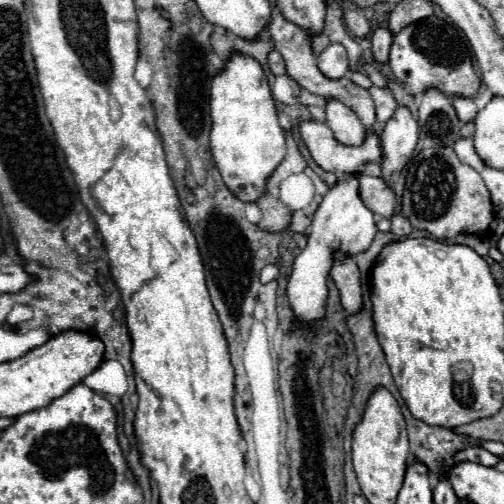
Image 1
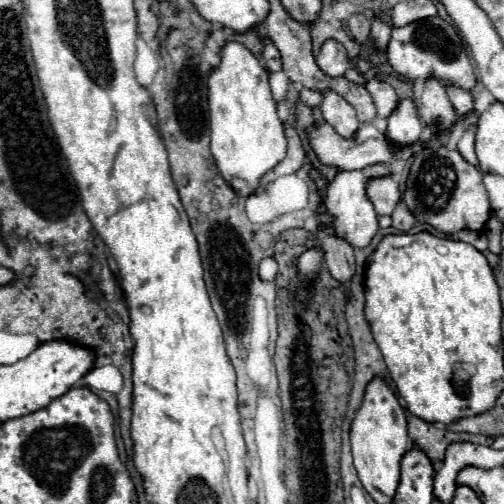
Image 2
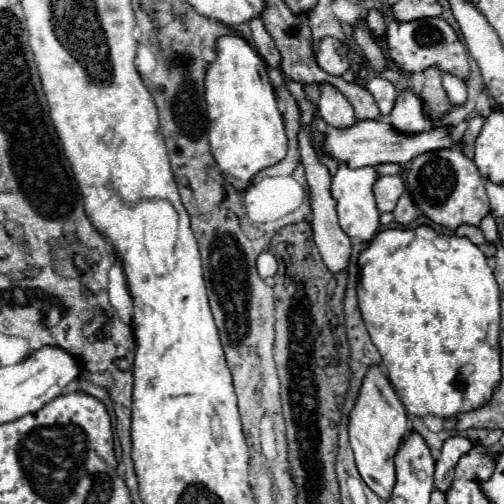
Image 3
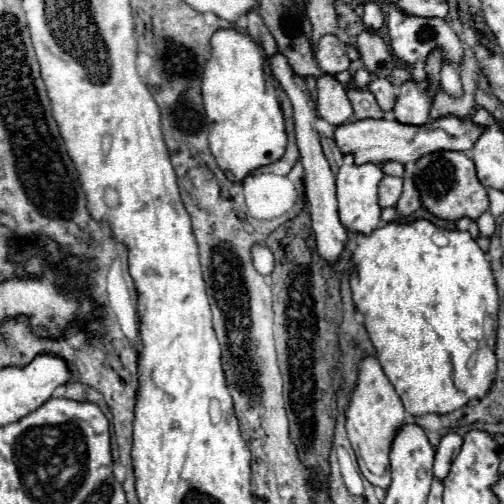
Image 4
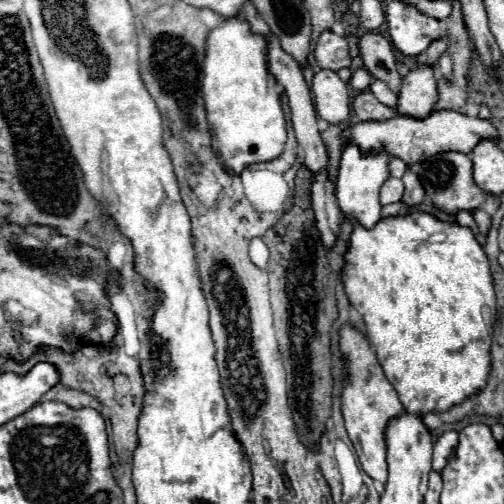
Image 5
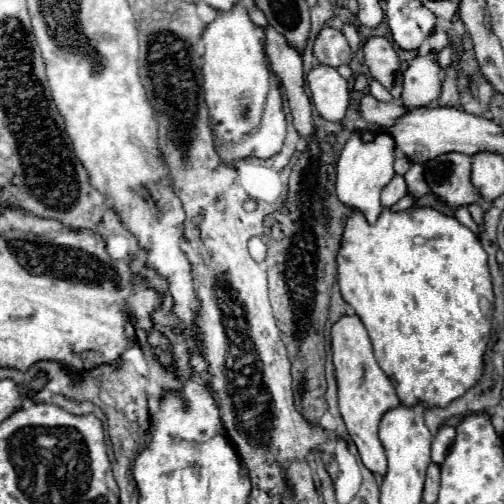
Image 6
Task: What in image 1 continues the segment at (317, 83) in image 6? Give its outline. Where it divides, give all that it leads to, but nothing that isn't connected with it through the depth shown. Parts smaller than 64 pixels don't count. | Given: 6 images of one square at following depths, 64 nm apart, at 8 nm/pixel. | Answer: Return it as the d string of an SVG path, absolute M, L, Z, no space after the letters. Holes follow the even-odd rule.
M328 100L326 104L326 124L334 132L334 138L344 146L360 146L366 138L366 128L360 124L358 116L338 100Z

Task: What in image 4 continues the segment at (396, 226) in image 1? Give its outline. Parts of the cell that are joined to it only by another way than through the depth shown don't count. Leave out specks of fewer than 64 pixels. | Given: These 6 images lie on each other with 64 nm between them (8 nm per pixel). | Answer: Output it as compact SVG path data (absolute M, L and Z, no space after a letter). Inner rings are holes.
M404 178L404 192L396 204L396 212L402 218L408 218L412 212L416 212L420 208L420 196L418 190L414 186L414 182L410 178Z

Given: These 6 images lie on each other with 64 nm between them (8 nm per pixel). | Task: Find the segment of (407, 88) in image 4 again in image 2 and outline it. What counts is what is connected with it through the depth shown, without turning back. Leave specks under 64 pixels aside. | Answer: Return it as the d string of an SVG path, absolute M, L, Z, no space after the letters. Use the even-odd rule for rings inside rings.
M408 98L400 100L396 110L388 116L388 128L386 128L388 142L394 148L396 146L414 146L420 138L420 130L422 130L422 120L418 116L416 104Z

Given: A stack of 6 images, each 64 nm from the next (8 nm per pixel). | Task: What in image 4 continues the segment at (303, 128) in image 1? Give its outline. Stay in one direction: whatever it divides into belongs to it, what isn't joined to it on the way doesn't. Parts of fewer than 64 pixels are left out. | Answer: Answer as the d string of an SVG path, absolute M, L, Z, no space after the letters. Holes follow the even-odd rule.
M456 116L438 118L424 126L406 126L396 120L354 120L342 126L336 126L334 130L334 142L342 154L352 154L356 164L382 164L396 160L400 164L416 162L420 156L426 156L428 152L440 152L440 150L470 150L474 142L478 140L478 134L484 132L484 128L472 124L472 120L460 120Z

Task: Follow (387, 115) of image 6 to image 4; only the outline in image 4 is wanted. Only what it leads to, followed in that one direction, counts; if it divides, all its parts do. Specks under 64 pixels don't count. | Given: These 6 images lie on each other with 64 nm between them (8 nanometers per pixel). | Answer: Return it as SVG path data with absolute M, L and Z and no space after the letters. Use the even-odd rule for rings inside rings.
M346 88L348 98L354 108L354 116L358 120L364 118L384 118L384 112L380 110L376 98L366 88Z

